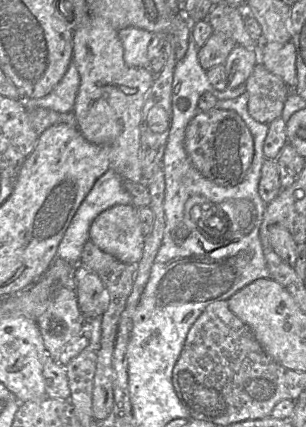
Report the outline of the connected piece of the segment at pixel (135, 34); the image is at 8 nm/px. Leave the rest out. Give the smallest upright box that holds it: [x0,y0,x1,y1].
[118,27,154,67]

